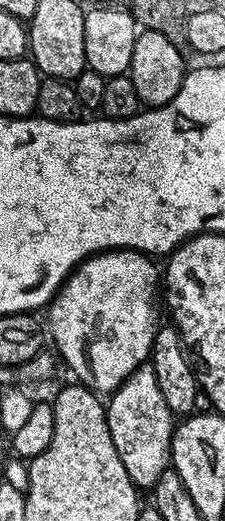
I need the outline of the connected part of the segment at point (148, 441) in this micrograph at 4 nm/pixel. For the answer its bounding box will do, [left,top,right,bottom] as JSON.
[105,366,173,489]

